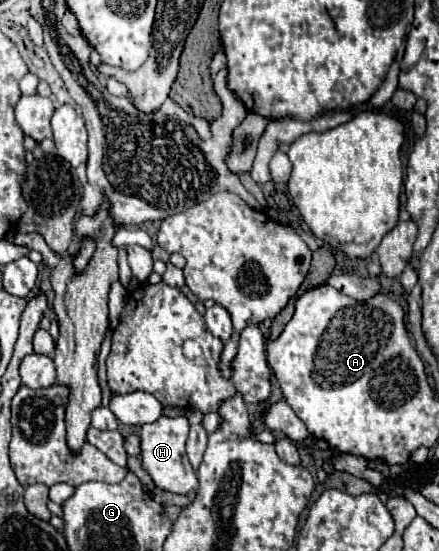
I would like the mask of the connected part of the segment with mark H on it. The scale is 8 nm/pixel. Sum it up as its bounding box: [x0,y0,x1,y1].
[139,416,199,494]

